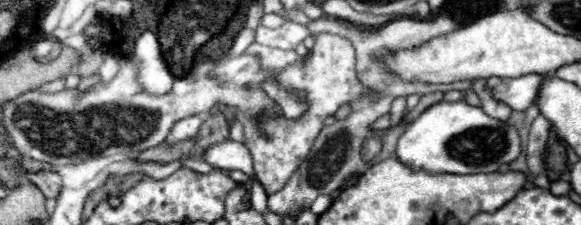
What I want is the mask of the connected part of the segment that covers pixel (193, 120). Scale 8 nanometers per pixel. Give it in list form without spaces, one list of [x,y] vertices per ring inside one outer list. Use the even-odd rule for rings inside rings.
[[[196,114],[196,116],[182,118],[180,122],[174,124],[174,128],[172,128],[172,132],[168,134],[166,142],[168,142],[168,144],[176,144],[176,142],[182,142],[182,140],[186,140],[186,138],[192,138],[192,136],[198,132],[200,124],[202,124],[202,118],[200,118],[198,114]]]

